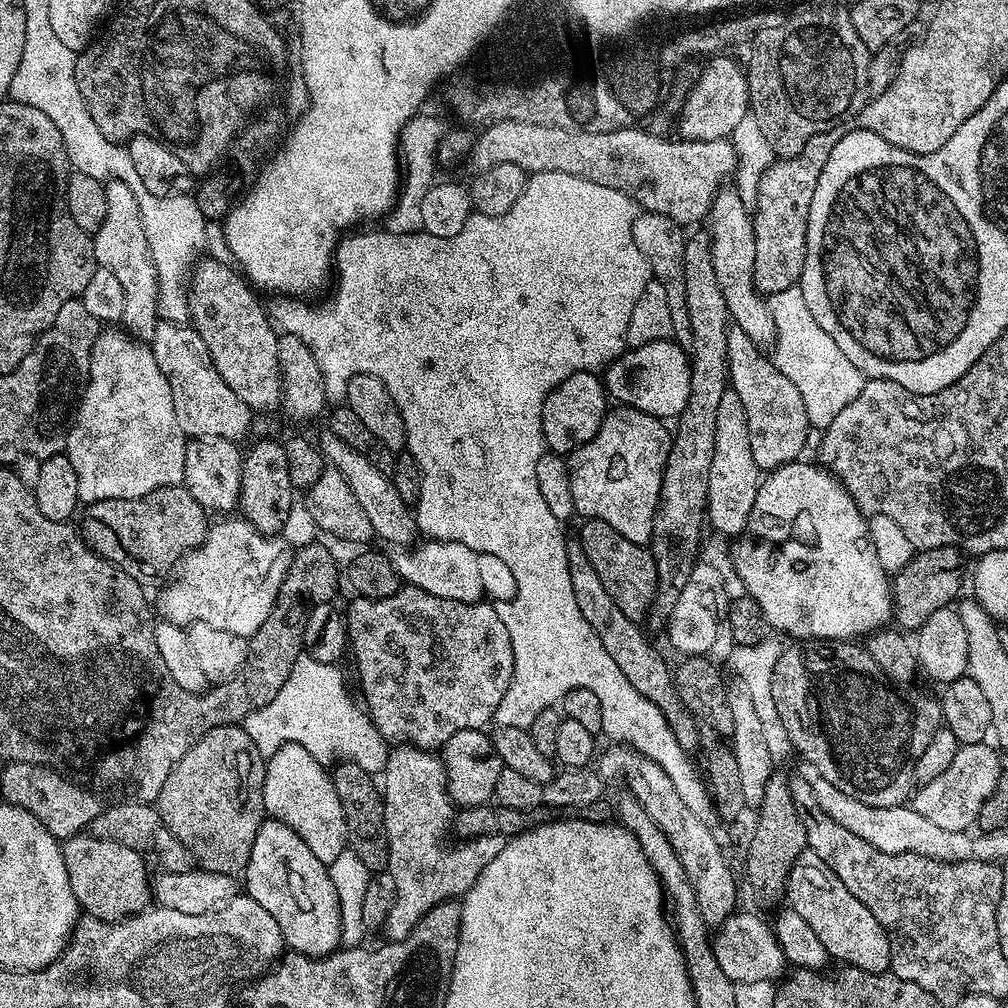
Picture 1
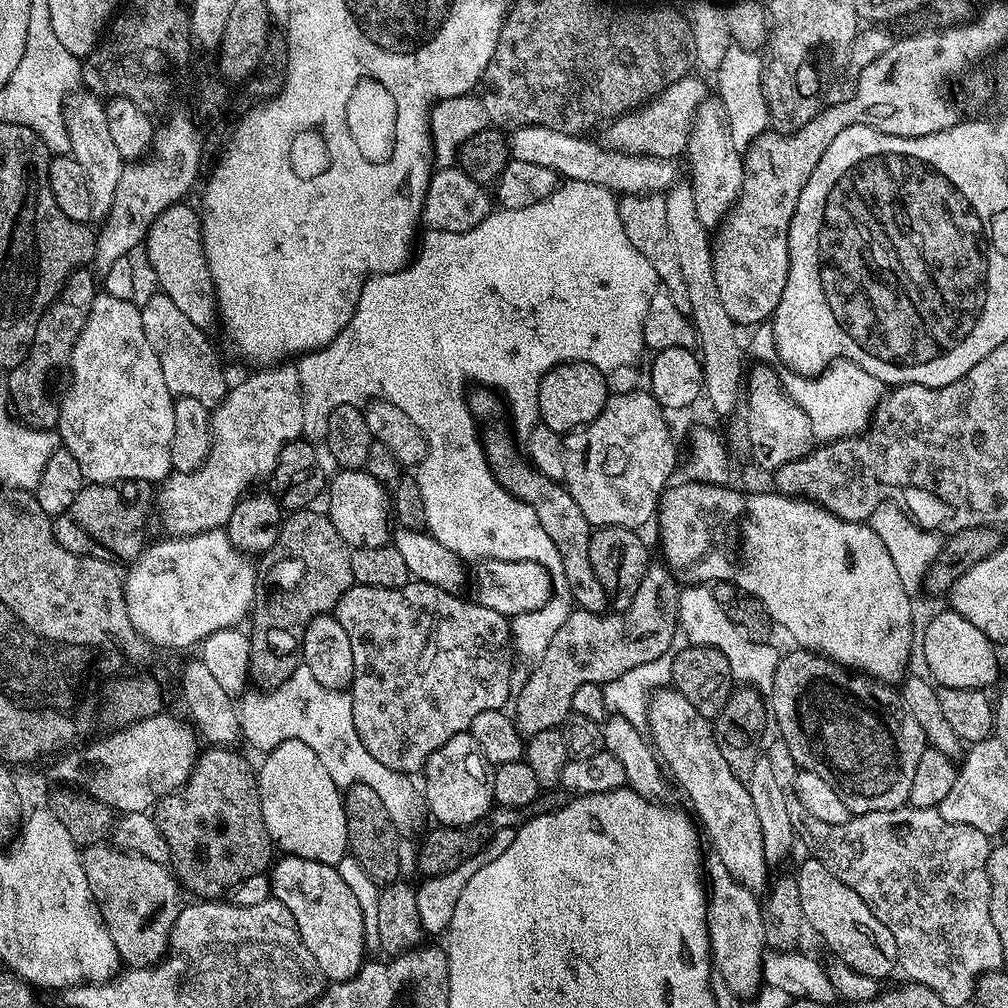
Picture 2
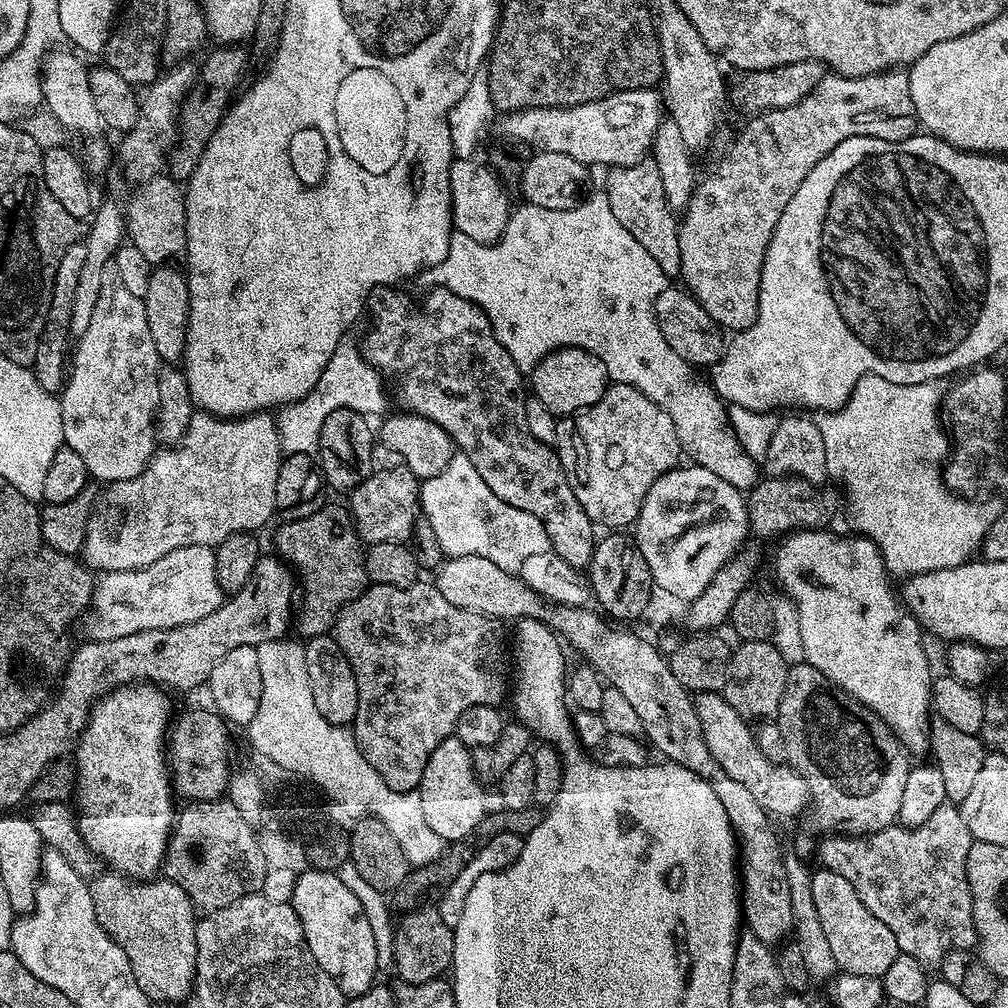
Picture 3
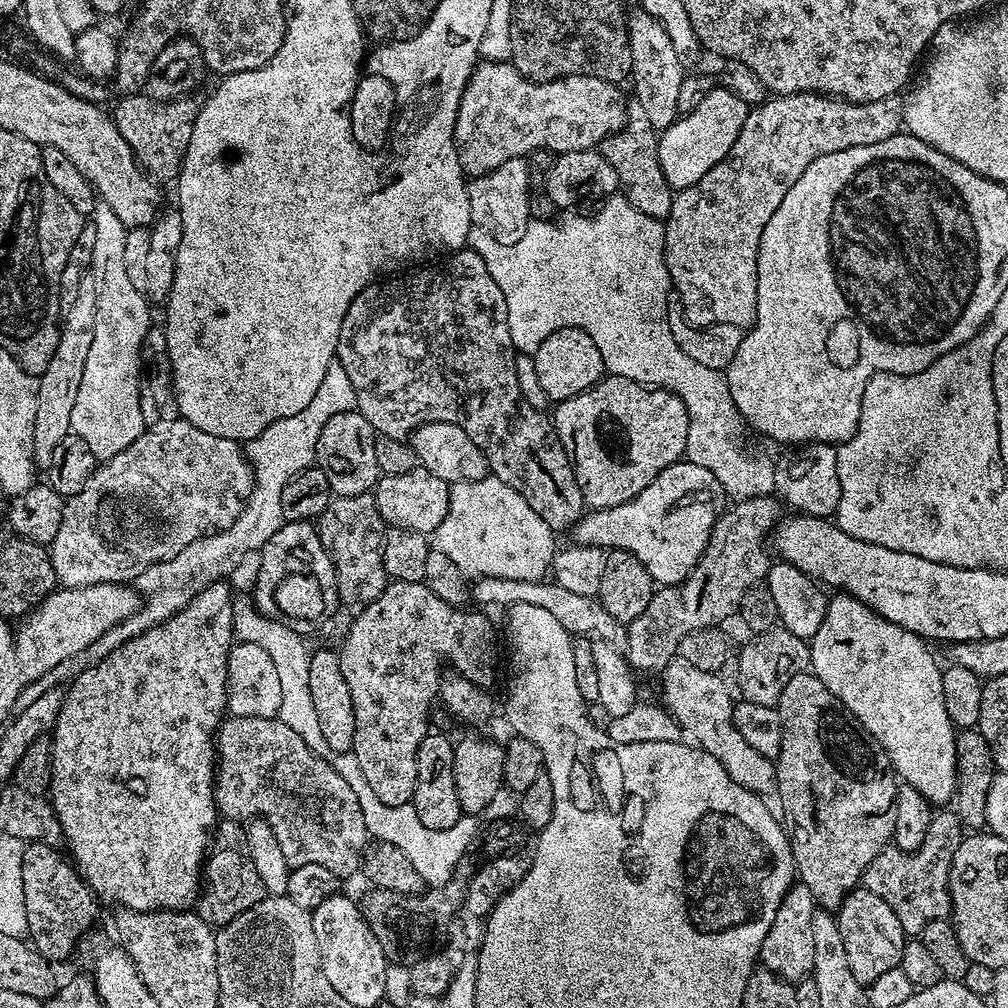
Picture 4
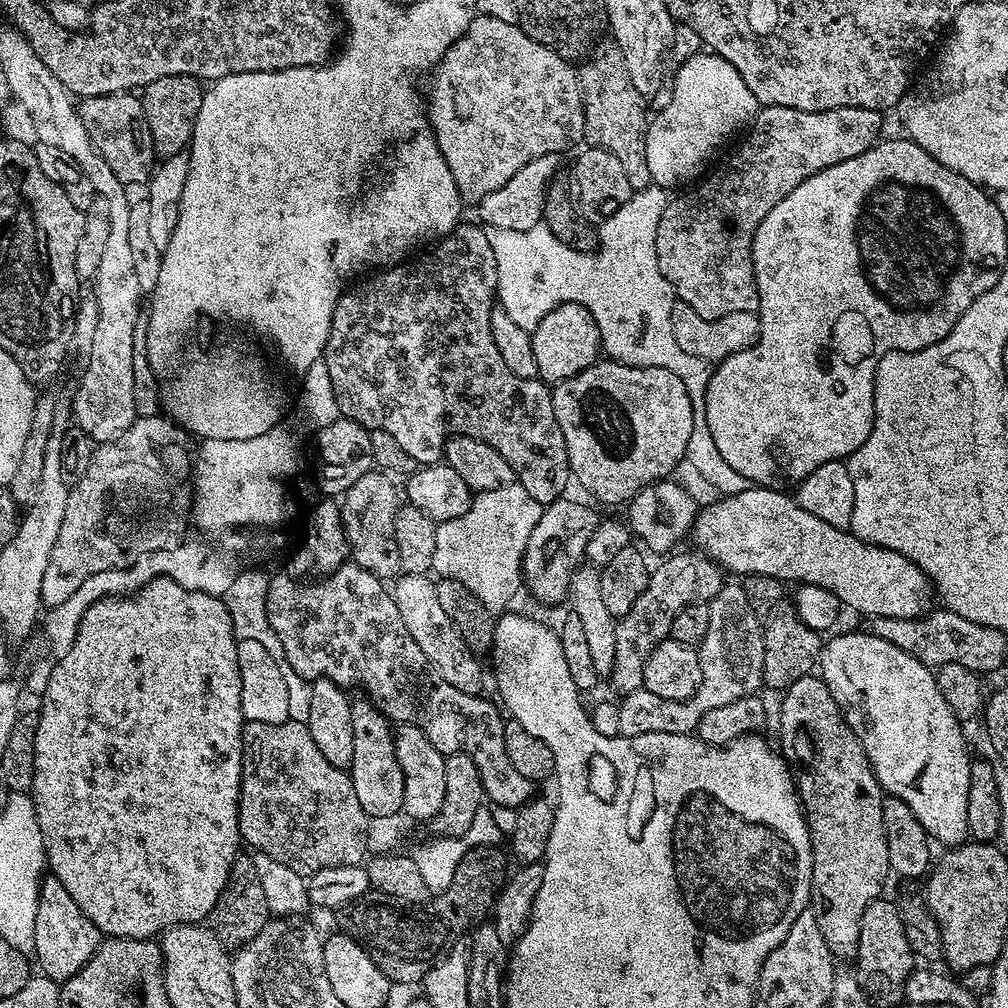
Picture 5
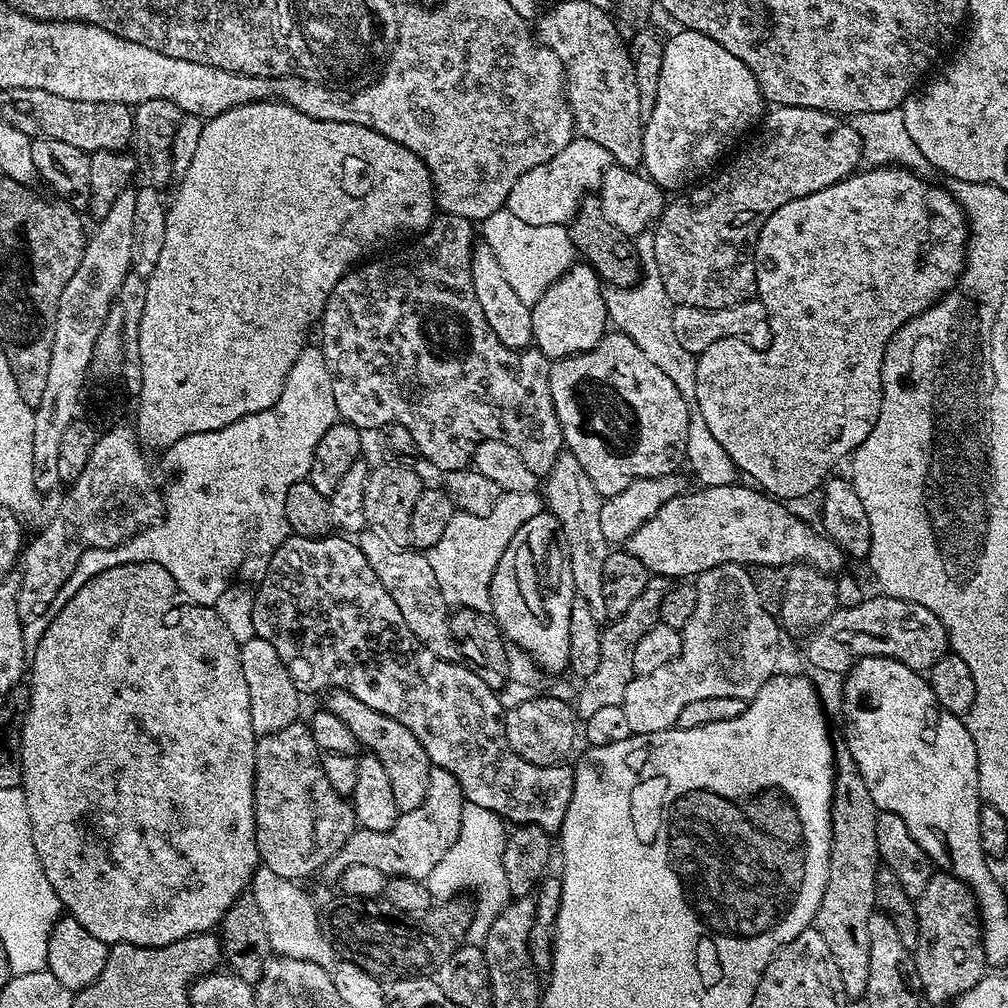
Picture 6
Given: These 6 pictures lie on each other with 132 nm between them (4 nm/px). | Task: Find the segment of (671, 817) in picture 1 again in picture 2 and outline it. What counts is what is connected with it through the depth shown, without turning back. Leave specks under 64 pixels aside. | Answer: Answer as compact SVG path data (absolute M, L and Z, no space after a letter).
M715 854L706 860L706 891L708 893L708 946L712 950L715 971L736 996L748 998L761 987L760 961L766 945L762 930L761 901L753 889L742 886L726 870L722 858Z

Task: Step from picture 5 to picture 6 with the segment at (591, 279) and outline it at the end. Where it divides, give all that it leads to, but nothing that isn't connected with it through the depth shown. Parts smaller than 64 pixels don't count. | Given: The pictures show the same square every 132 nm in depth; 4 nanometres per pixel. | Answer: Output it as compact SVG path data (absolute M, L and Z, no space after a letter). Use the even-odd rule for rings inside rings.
M507 207L498 209L482 222L484 228L483 243L494 250L494 258L502 265L502 274L506 274L506 282L518 293L518 298L529 306L538 302L542 294L559 276L568 271L577 259L578 253L572 247L572 239L568 237L567 227L563 224L547 224L546 226L530 226L530 222L522 222L522 218L514 218ZM646 231L640 233L638 239L635 241L635 246L636 253L640 255L642 275L635 284L629 284L627 288L612 288L607 293L608 319L611 327L617 332L626 334L626 338L630 338L630 342L634 342L634 346L638 346L638 350L642 350L642 354L646 354L646 358L650 358L650 362L654 362L654 366L660 367L662 374L666 374L666 378L670 378L670 382L674 382L674 386L678 386L678 390L688 407L686 464L687 467L692 467L693 474L700 479L699 483L706 488L710 486L735 484L738 480L737 466L730 458L730 454L726 454L726 450L722 450L722 446L718 446L718 441L714 439L714 434L710 434L710 430L706 426L706 418L702 418L702 410L698 410L698 398L696 397L696 391L698 390L698 382L696 381L696 356L691 352L682 350L682 346L678 342L678 337L674 334L674 318L672 317L674 305L672 299L666 294L666 286L662 286L662 278L658 274L656 263L654 263L652 232Z

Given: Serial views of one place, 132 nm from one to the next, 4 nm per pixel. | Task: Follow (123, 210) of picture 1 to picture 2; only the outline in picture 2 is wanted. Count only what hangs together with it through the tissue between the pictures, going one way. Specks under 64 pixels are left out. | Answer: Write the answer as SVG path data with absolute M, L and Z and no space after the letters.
M91 94L83 95L77 95L66 108L68 133L72 146L70 154L80 163L82 170L86 170L86 182L90 182L92 220L98 222L100 219L103 221L112 211L112 205L116 202L116 192L120 189L122 182L122 170L126 161L120 157L117 148L114 147L110 130L106 126L104 104Z

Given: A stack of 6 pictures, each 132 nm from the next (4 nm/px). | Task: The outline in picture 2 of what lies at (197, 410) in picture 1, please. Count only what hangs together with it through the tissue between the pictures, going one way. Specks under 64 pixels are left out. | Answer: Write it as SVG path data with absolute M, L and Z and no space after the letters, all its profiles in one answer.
M153 292L148 301L143 301L140 313L146 339L150 346L154 346L154 354L158 354L158 366L162 366L166 390L170 390L173 398L196 398L209 406L219 404L228 395L230 380L224 377L220 356L208 341L209 333L194 326L194 322L190 322L190 318L186 318L186 314L182 314L182 310L178 310L164 292Z

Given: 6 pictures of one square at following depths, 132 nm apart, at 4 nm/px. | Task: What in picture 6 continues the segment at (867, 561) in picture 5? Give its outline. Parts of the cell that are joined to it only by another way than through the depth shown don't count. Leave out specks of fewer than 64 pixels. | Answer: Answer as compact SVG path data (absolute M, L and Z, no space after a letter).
M737 482L726 486L697 487L697 492L685 491L682 496L670 498L658 514L654 514L626 541L626 550L648 568L649 573L665 578L695 578L706 570L723 564L745 566L770 566L780 568L793 564L811 564L819 572L836 574L846 563L846 557L832 539L823 531L811 528L800 516L791 512L787 503L768 495L767 492L747 483Z

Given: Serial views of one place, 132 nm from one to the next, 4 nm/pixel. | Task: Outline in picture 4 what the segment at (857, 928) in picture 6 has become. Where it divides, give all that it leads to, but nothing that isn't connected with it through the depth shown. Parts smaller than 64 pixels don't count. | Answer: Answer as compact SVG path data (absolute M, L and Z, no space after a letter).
M811 671L794 674L794 678L786 682L778 707L782 718L782 750L774 761L775 795L780 796L779 811L792 844L796 875L821 909L835 910L863 881L866 866L878 858L883 848L892 844L898 777L892 769L888 751Z

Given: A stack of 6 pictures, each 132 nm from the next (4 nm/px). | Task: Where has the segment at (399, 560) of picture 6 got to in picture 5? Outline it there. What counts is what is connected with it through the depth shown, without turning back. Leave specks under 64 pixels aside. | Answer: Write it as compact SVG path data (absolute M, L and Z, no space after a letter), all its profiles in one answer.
M401 574L395 577L395 584L396 588L393 587L391 593L398 606L398 614L402 614L402 622L406 625L406 630L410 630L410 638L418 642L422 654L426 654L426 658L436 667L436 673L457 690L475 696L481 695L485 691L484 672L476 661L479 660L477 653L469 650L454 622L450 622L450 614L442 610L438 602L436 580L428 574L423 576Z

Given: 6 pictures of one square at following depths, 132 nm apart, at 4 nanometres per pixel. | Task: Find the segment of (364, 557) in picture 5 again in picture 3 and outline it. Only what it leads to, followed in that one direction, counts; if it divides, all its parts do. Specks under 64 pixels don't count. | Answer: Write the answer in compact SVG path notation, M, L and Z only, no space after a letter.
M321 506L317 512L306 518L284 522L284 525L276 532L276 548L279 559L285 562L290 561L298 577L298 588L302 593L302 600L304 596L304 609L301 612L299 609L294 620L295 631L300 631L301 637L304 638L331 633L340 611L350 602L354 602L354 598L358 598L370 584L364 569L365 549L362 547L359 534L356 533L356 526L352 523L349 509Z

